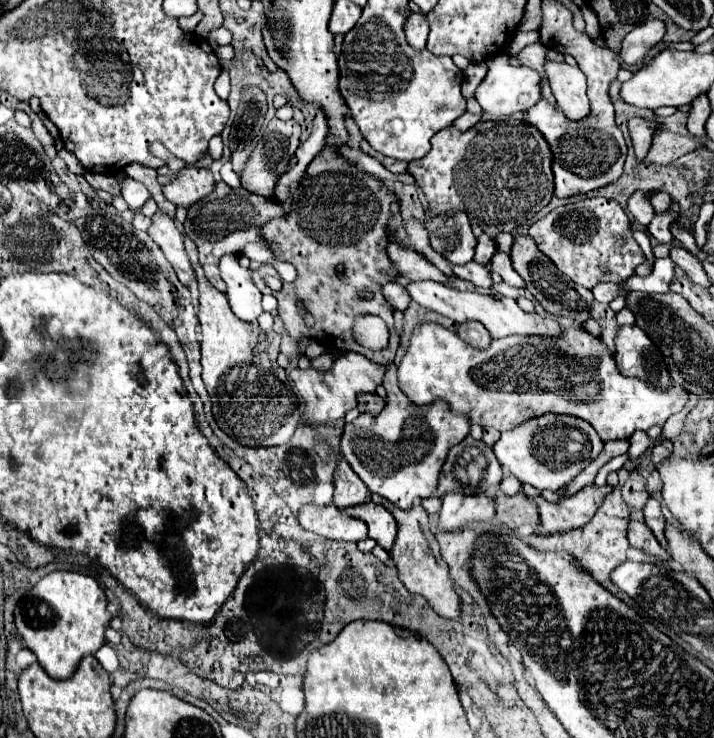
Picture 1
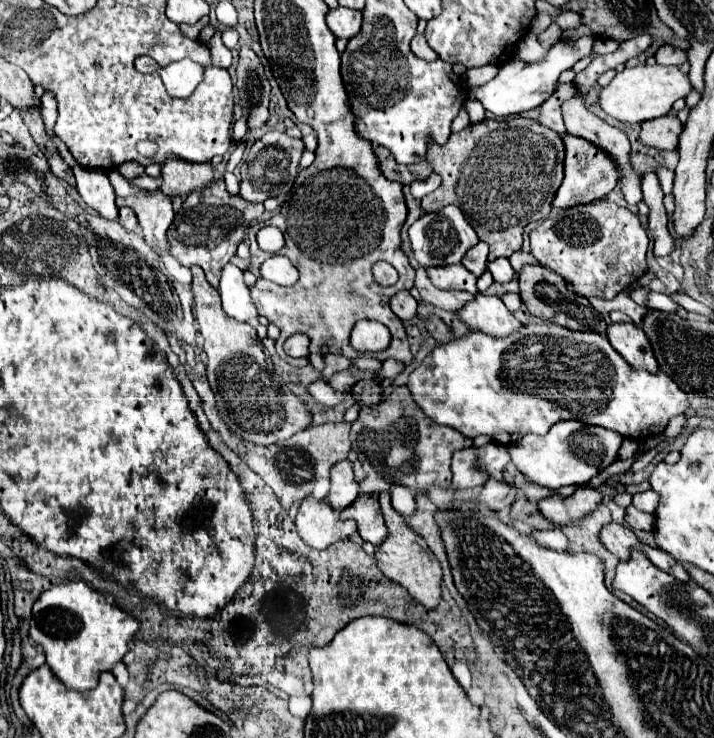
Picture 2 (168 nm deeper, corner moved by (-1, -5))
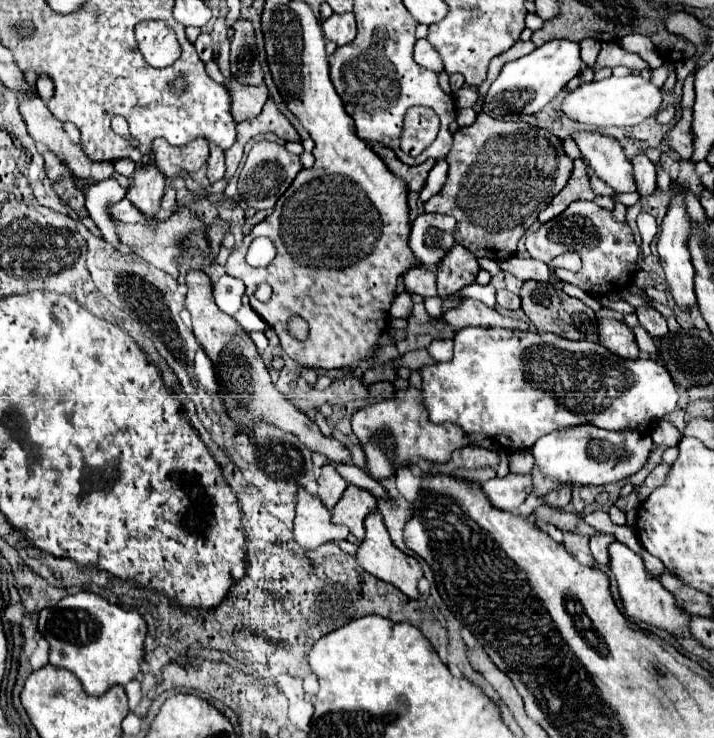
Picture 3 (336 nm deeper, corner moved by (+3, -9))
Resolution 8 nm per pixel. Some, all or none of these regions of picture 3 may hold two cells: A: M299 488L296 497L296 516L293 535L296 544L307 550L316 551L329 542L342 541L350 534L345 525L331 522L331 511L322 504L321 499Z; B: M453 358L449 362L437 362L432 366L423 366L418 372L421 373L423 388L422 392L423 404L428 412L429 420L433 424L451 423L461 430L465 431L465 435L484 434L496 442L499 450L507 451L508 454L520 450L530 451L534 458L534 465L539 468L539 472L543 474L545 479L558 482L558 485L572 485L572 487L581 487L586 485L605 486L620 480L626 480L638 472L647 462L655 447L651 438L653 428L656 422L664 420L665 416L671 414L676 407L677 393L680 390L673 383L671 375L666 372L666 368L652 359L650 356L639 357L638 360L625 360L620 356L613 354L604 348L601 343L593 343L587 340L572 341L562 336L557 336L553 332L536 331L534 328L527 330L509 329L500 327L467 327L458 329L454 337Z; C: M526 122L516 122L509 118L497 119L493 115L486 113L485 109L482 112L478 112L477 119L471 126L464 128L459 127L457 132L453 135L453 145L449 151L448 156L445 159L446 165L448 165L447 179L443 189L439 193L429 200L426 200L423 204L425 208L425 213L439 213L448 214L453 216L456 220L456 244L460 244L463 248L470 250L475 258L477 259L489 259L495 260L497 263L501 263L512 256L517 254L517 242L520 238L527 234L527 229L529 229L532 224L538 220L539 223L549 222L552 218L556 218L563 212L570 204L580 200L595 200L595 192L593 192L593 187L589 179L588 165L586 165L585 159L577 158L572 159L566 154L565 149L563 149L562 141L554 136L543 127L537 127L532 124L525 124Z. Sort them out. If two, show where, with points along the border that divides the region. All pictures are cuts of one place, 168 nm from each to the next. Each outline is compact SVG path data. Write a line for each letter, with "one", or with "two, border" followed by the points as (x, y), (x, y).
A: one
B: two, border (649, 435), (636, 430), (608, 431), (592, 423), (580, 423), (545, 433), (530, 450)
C: two, border (574, 159), (565, 185), (538, 214), (538, 219)

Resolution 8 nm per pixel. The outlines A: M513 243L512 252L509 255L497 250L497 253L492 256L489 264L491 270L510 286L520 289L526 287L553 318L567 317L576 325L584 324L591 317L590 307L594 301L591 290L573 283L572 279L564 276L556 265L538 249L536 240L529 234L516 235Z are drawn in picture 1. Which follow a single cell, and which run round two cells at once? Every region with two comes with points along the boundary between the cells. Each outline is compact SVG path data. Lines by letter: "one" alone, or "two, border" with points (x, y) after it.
A: two, border (510, 254), (511, 265), (524, 281), (525, 286)

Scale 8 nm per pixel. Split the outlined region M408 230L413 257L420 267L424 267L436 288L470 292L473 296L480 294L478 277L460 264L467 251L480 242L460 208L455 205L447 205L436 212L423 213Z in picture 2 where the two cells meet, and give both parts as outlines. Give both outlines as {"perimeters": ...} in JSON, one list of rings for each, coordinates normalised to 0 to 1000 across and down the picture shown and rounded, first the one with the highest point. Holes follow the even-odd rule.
{"perimeters":[[[[626,278],[611,287],[592,289],[571,310],[578,348],[588,362],[641,358],[654,340],[672,328],[660,304],[637,278]]],[[[648,358],[594,362],[605,385],[616,393],[658,396],[662,401],[672,398],[669,375],[657,369]]]]}

